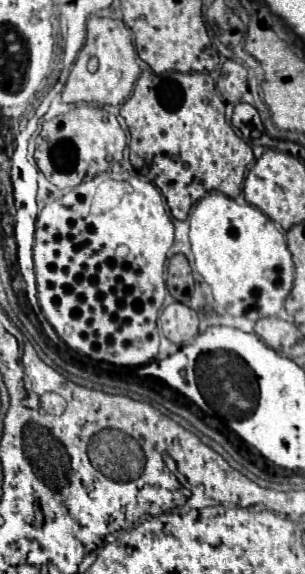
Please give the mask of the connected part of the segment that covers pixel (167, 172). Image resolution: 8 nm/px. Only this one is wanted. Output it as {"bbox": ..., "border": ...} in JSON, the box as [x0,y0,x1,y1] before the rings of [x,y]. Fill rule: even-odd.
{"bbox":[120,70,254,220],"border":[[[144,70],[134,86],[132,96],[120,106],[120,114],[130,130],[130,162],[138,174],[148,176],[164,194],[170,214],[176,220],[186,220],[192,204],[200,200],[210,190],[218,190],[230,198],[236,198],[242,192],[246,166],[254,160],[252,148],[234,134],[232,126],[224,120],[224,102],[216,94],[214,80],[210,74],[188,72],[180,74],[176,70],[154,74]]]}

